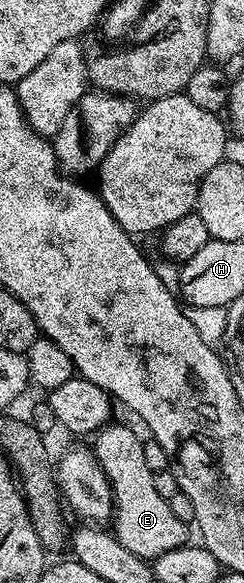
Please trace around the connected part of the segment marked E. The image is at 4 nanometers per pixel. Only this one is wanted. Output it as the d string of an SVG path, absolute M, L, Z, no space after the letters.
M109 423L95 434L96 442L90 445L96 454L98 463L106 475L112 488L112 504L114 506L114 532L118 543L126 547L126 551L134 551L134 555L152 563L156 558L166 555L166 551L174 551L189 544L189 522L178 519L174 511L170 511L170 503L158 495L154 487L153 473L146 467L146 451L144 441L128 425Z

